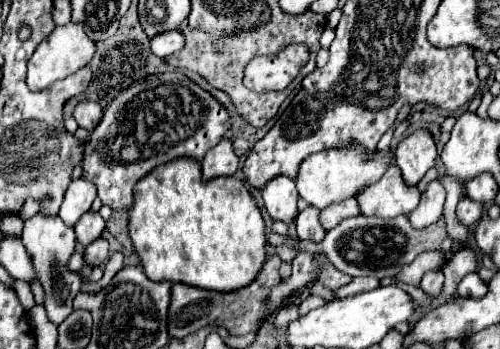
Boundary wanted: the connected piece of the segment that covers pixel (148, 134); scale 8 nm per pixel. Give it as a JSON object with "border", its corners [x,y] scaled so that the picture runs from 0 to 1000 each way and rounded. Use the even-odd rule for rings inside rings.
{"border":[[[360,203],[316,209],[292,226],[268,232],[256,255],[240,261],[232,284],[212,307],[200,352],[188,364],[184,387],[168,415],[164,450],[164,513],[176,513],[196,536],[196,564],[208,587],[224,599],[260,599],[264,593],[264,542],[272,519],[292,507],[308,479],[340,467],[360,450],[380,450],[404,461],[408,438],[440,410],[444,387],[460,370],[460,335],[452,312],[408,255],[384,238]]]}

